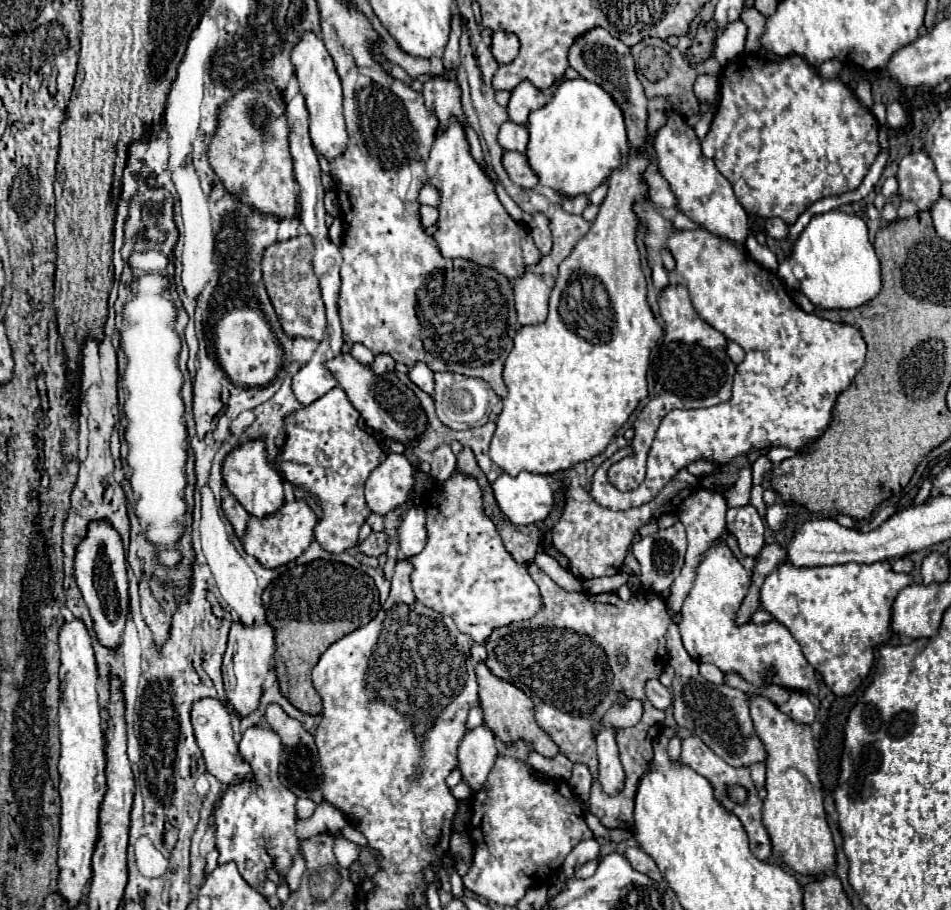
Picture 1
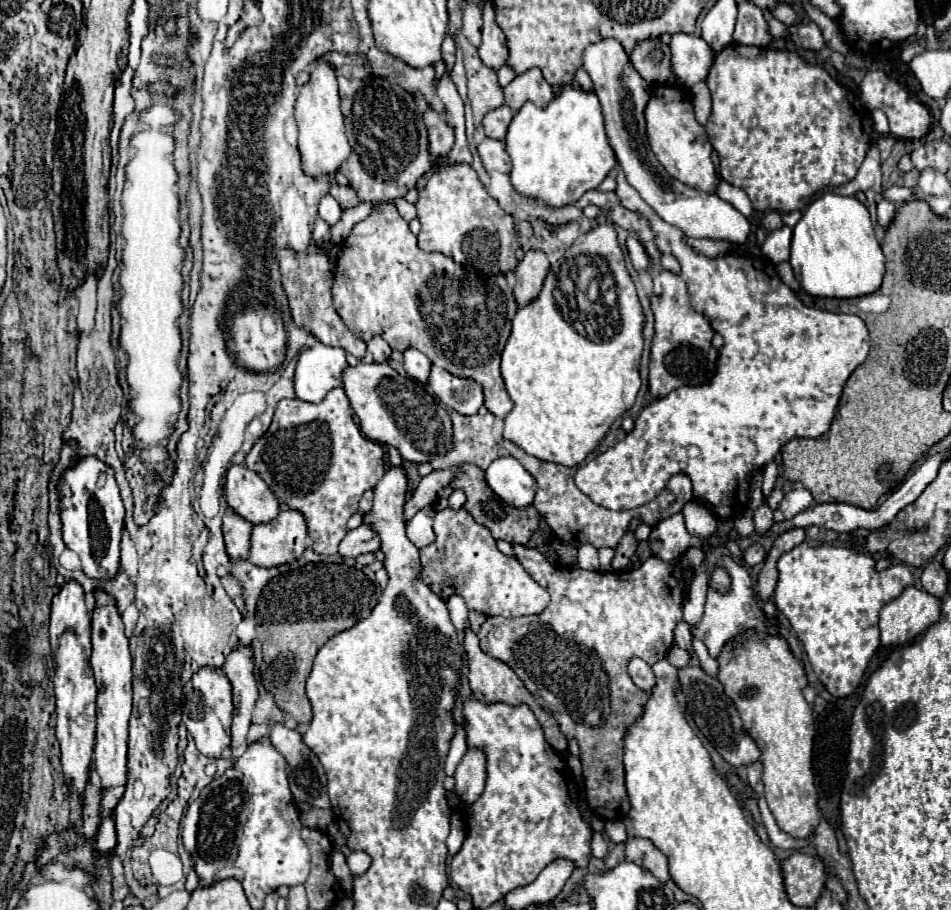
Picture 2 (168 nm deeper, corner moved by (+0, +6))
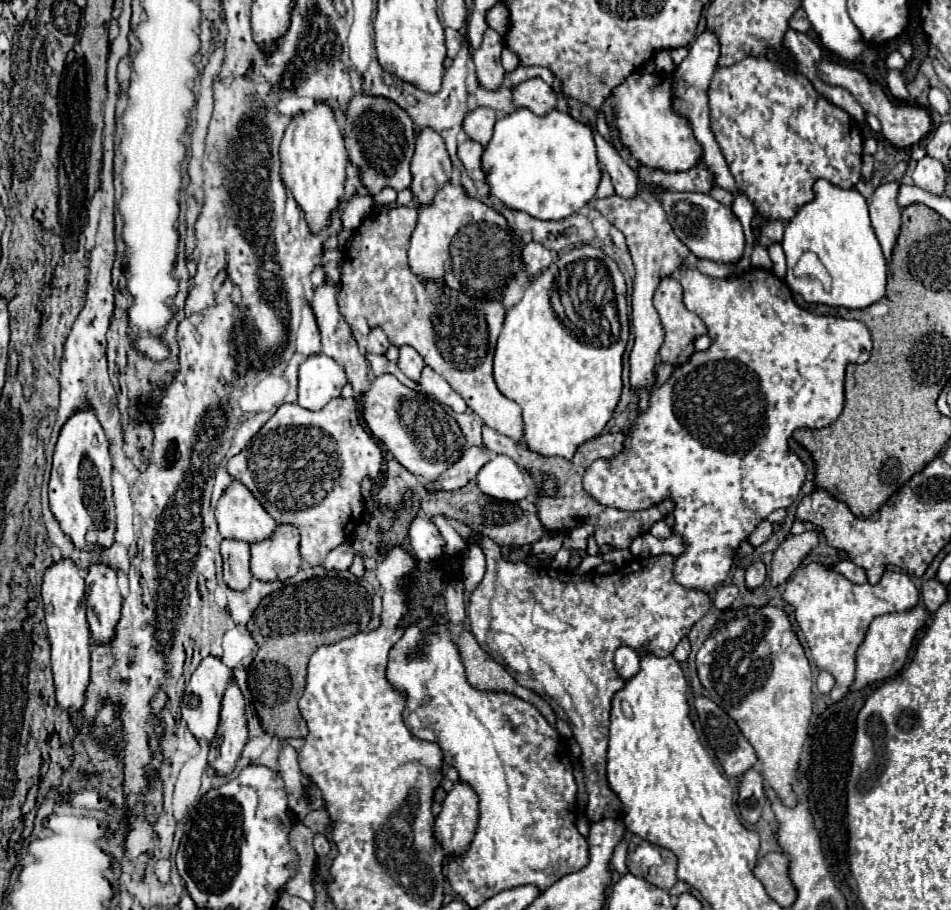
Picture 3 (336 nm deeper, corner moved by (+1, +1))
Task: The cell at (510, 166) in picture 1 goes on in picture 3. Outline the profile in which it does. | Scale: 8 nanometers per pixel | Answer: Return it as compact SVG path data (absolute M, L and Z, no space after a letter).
M466 140L458 144L458 158L472 180L484 180L484 172L480 170L480 150L484 150L482 144L474 140Z

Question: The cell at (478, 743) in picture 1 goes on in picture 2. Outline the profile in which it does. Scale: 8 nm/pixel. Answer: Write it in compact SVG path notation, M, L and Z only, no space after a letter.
M477 747L467 749L455 771L455 793L471 805L485 789L485 753Z

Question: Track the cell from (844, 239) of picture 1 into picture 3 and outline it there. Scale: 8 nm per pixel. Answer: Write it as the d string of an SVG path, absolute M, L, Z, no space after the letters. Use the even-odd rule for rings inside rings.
M816 180L812 186L814 198L806 202L798 214L786 224L782 250L788 262L786 284L792 292L800 294L806 302L844 306L850 310L862 310L878 302L886 294L886 260L880 242L874 234L868 216L868 204L864 196L854 188L840 188L826 180ZM804 252L814 252L828 268L832 276L832 288L826 292L822 284L806 284L804 278L796 278L792 268Z

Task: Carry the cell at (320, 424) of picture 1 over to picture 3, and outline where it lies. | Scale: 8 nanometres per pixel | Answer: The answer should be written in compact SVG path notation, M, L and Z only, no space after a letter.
M334 398L318 412L304 410L298 404L282 404L250 444L226 464L228 474L242 482L278 524L290 524L300 530L300 556L312 566L322 566L328 552L340 546L362 522L360 482L364 476L376 478L382 466L382 450L360 424L354 404L352 398Z

